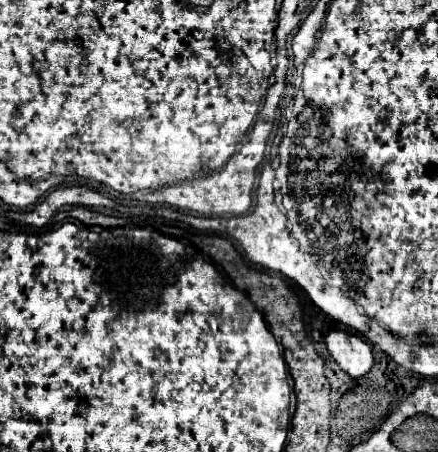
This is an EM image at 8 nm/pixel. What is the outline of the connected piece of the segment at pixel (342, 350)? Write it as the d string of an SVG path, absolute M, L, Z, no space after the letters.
M331 331L325 339L325 345L337 365L351 377L363 377L373 367L373 351L371 345L349 331Z

